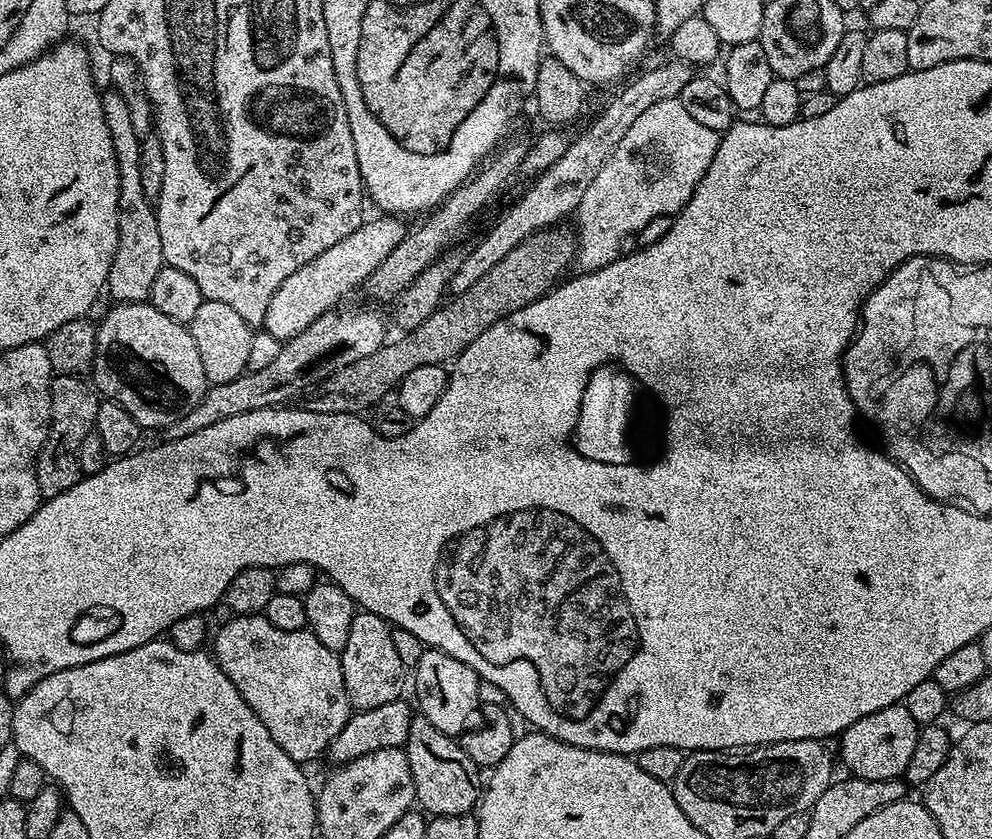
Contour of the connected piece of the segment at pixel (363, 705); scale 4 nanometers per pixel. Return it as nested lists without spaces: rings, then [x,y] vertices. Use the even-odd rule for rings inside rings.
[[[363,610],[357,611],[356,617],[350,622],[350,638],[338,655],[342,666],[342,678],[346,682],[348,702],[353,709],[370,710],[374,706],[386,706],[386,702],[394,702],[405,695],[404,675],[406,675],[406,669],[402,658],[398,658],[398,649],[394,647],[392,630],[393,625],[382,619],[381,616]]]

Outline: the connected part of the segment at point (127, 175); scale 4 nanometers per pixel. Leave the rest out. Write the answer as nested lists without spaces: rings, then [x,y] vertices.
[[[106,88],[101,91],[100,101],[103,106],[103,114],[106,118],[106,126],[110,129],[111,142],[114,144],[114,158],[118,162],[118,178],[120,179],[120,189],[118,190],[118,250],[114,250],[114,258],[112,259],[112,265],[110,266],[110,274],[108,275],[108,282],[106,285],[107,295],[112,295],[111,298],[116,302],[144,302],[148,300],[148,295],[150,290],[154,286],[154,278],[158,278],[158,270],[165,268],[164,255],[162,254],[162,238],[158,234],[158,218],[156,217],[156,209],[154,207],[153,201],[146,196],[144,190],[142,190],[141,183],[141,171],[140,171],[140,154],[141,154],[141,137],[139,137],[136,132],[134,132],[134,127],[132,125],[130,113],[124,98],[113,88]]]

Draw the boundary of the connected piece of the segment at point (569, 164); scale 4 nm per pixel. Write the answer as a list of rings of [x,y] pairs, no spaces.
[[[675,58],[669,61],[669,64],[656,64],[653,68],[646,69],[641,76],[633,75],[623,85],[625,88],[597,114],[596,121],[577,140],[569,139],[566,154],[562,154],[562,158],[558,158],[554,166],[535,177],[531,181],[532,185],[493,222],[492,229],[476,245],[471,245],[466,254],[466,262],[462,262],[462,266],[458,266],[458,270],[454,270],[454,276],[448,280],[449,293],[470,290],[470,286],[474,286],[474,282],[478,282],[478,278],[482,278],[482,274],[490,270],[490,266],[502,262],[502,258],[506,258],[506,254],[510,254],[514,246],[530,239],[535,232],[543,232],[546,228],[567,221],[575,213],[576,207],[582,202],[582,194],[586,194],[590,182],[598,178],[598,170],[602,170],[614,146],[622,142],[622,134],[630,126],[630,122],[638,119],[642,110],[650,110],[654,102],[677,99],[682,86],[692,80],[693,65],[683,64]]]

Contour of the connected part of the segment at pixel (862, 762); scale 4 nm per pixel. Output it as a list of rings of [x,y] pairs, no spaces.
[[[898,703],[894,706],[886,706],[882,710],[874,710],[874,714],[866,714],[866,718],[858,718],[858,722],[854,722],[854,726],[850,726],[845,732],[840,733],[838,737],[838,743],[840,743],[840,756],[838,752],[838,760],[845,764],[849,768],[847,770],[852,776],[858,778],[866,778],[867,780],[895,780],[903,777],[906,766],[910,766],[910,757],[914,754],[914,746],[918,743],[918,734],[920,733],[921,725],[914,722],[914,718],[910,714],[910,710],[906,710],[904,703]]]

